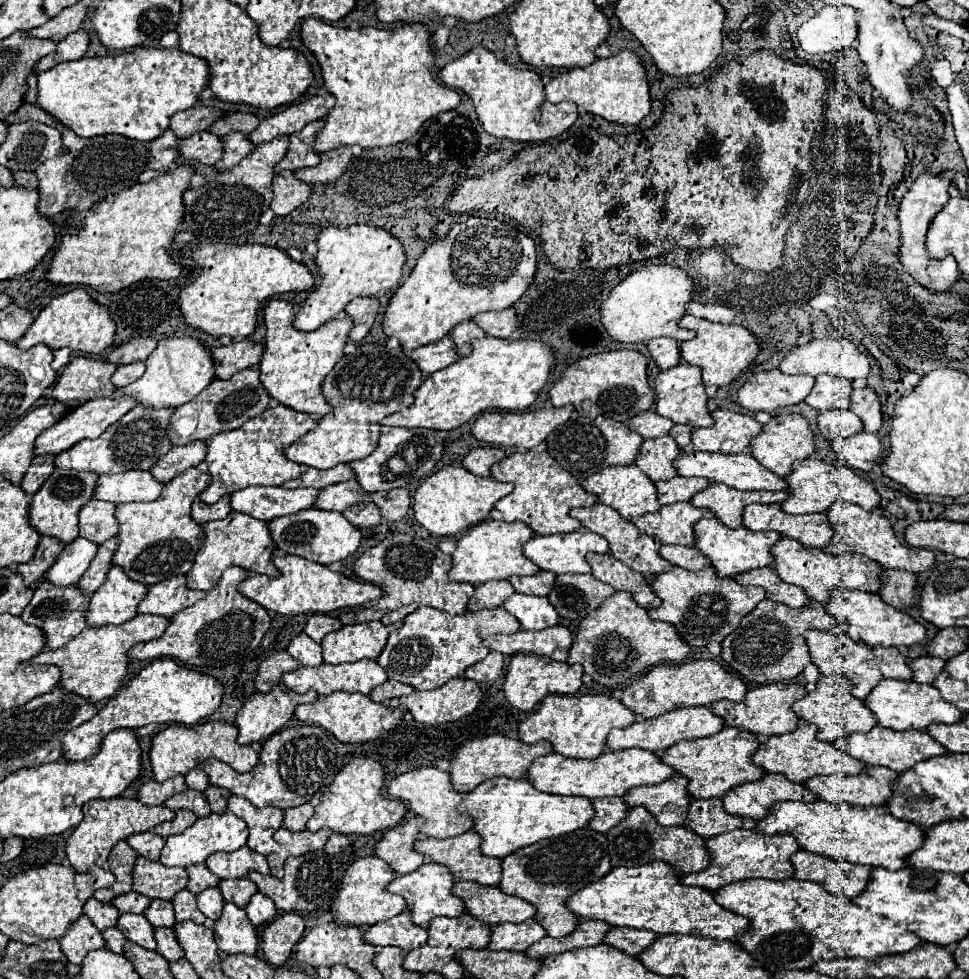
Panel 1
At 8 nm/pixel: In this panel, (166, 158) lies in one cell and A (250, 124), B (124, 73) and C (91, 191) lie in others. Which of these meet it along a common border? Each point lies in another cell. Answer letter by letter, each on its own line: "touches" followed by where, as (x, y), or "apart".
A: apart
B: touches (158, 135)
C: touches (147, 155)

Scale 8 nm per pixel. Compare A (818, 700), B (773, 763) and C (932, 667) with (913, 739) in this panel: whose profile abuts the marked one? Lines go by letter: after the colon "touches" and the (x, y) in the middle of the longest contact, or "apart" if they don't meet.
A: touches (856, 732)
B: touches (848, 755)
C: apart

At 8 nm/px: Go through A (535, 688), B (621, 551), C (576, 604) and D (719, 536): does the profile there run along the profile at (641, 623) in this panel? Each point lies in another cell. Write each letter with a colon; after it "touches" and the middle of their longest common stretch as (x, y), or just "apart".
A: touches (576, 663)
B: apart
C: touches (599, 605)
D: apart

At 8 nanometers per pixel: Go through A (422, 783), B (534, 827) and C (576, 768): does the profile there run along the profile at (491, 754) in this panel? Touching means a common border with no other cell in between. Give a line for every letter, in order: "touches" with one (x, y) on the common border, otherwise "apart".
A: touches (452, 783)
B: touches (493, 777)
C: touches (534, 759)

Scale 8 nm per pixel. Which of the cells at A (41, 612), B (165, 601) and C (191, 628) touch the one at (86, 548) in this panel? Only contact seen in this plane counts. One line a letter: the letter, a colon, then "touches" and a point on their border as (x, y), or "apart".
A: touches (54, 585)
B: apart
C: apart

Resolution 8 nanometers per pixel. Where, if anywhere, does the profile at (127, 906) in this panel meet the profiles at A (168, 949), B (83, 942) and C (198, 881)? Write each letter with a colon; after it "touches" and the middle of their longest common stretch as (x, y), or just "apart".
A: apart
B: apart
C: apart

